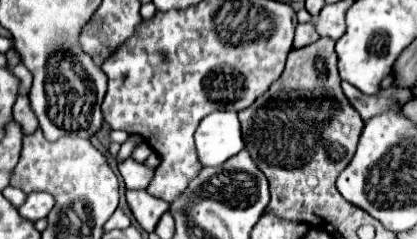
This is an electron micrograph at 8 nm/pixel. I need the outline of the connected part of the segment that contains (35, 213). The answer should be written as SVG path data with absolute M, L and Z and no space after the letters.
M32 192L28 194L26 202L18 208L24 218L36 222L40 218L46 218L48 212L54 208L54 198L48 192Z

